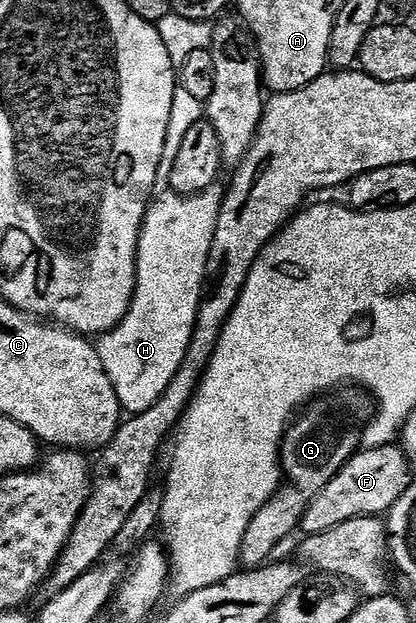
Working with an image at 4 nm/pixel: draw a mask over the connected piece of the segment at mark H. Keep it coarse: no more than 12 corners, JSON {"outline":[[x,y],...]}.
{"outline":[[223,199],[150,202],[136,289],[96,344],[126,414],[166,391],[194,333]]}

